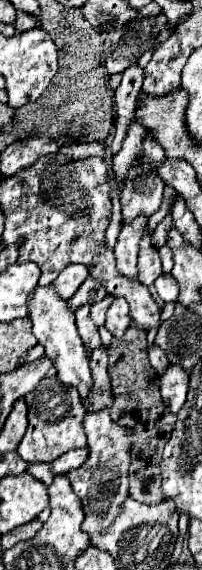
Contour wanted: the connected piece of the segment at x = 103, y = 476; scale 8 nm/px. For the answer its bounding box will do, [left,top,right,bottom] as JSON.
[70,410,132,534]

